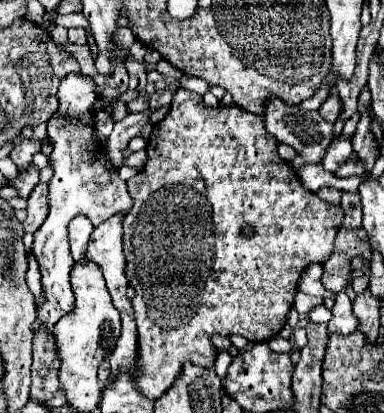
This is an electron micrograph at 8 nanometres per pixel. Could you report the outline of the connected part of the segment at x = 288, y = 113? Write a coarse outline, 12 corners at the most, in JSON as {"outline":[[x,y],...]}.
{"outline":[[277,98],[267,102],[265,128],[297,150],[289,162],[321,164],[333,124]]}

